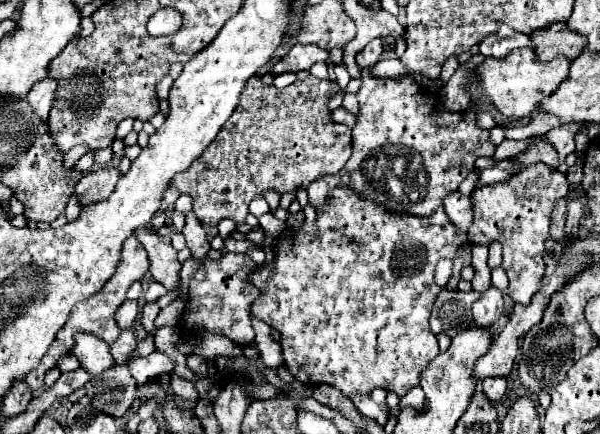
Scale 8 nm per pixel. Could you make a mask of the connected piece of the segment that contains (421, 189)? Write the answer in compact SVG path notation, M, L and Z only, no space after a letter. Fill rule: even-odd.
M362 70L362 86L358 90L360 112L356 116L356 126L352 128L352 158L348 164L330 176L320 176L308 186L308 200L310 204L320 210L326 202L328 188L332 186L352 186L360 196L376 198L378 190L386 198L386 206L394 212L414 214L414 216L428 216L434 214L442 200L460 186L460 182L474 170L474 162L480 156L494 156L496 146L490 142L490 132L480 128L476 122L476 114L480 112L482 104L472 102L472 108L464 112L447 111L442 101L430 94L426 94L416 82L410 78L390 80L390 78L372 78L368 70ZM400 164L408 164L408 168L398 174L394 168Z

